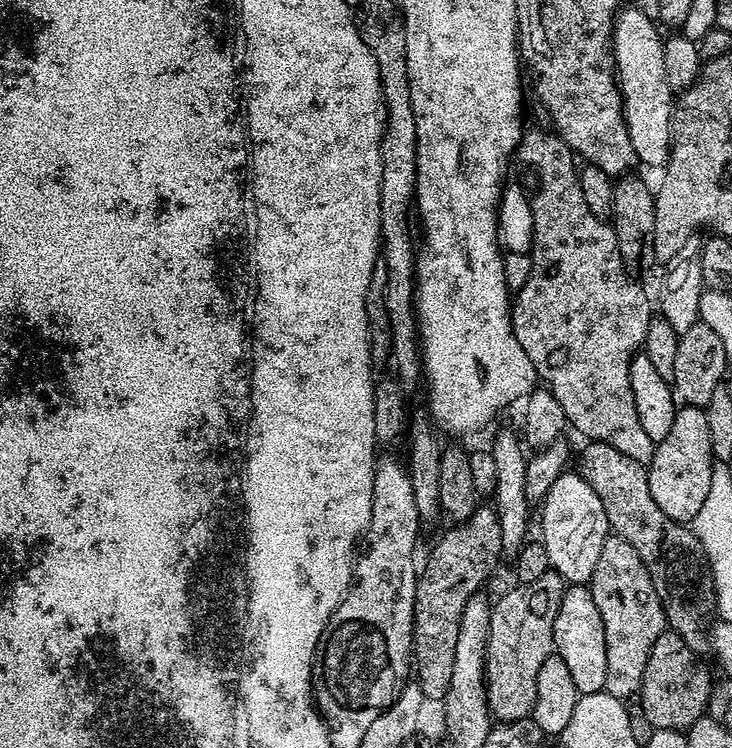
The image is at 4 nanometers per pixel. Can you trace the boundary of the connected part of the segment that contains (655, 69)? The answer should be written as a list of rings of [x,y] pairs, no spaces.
[[[626,6],[617,13],[612,40],[631,145],[642,164],[663,167],[671,157],[674,90],[666,80],[663,39],[657,29],[657,23],[644,11]]]

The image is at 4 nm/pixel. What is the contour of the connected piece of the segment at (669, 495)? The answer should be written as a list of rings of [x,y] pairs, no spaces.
[[[680,406],[676,409],[674,426],[670,434],[658,441],[656,453],[647,465],[650,494],[666,518],[680,524],[695,521],[706,494],[710,494],[710,478],[714,467],[710,427],[703,408]]]

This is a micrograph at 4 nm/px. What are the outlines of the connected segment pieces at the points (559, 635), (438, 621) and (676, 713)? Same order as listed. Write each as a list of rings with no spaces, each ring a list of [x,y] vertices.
[[[565,587],[564,597],[558,606],[558,614],[554,618],[552,642],[555,655],[560,656],[562,662],[566,662],[566,670],[570,670],[570,678],[574,678],[574,686],[580,696],[604,691],[606,634],[602,618],[598,614],[598,606],[594,606],[594,598],[587,587]]]
[[[477,507],[468,520],[457,523],[437,542],[416,578],[412,611],[412,655],[414,676],[425,701],[443,701],[454,670],[454,649],[458,647],[458,626],[466,602],[481,591],[488,563],[498,556],[500,523],[495,507]]]
[[[665,630],[654,642],[654,650],[650,650],[650,658],[646,662],[646,674],[642,674],[642,686],[638,698],[642,702],[642,710],[646,710],[646,718],[650,718],[653,729],[674,730],[684,732],[698,722],[707,712],[708,699],[712,696],[712,676],[703,664],[701,657],[676,632]]]

